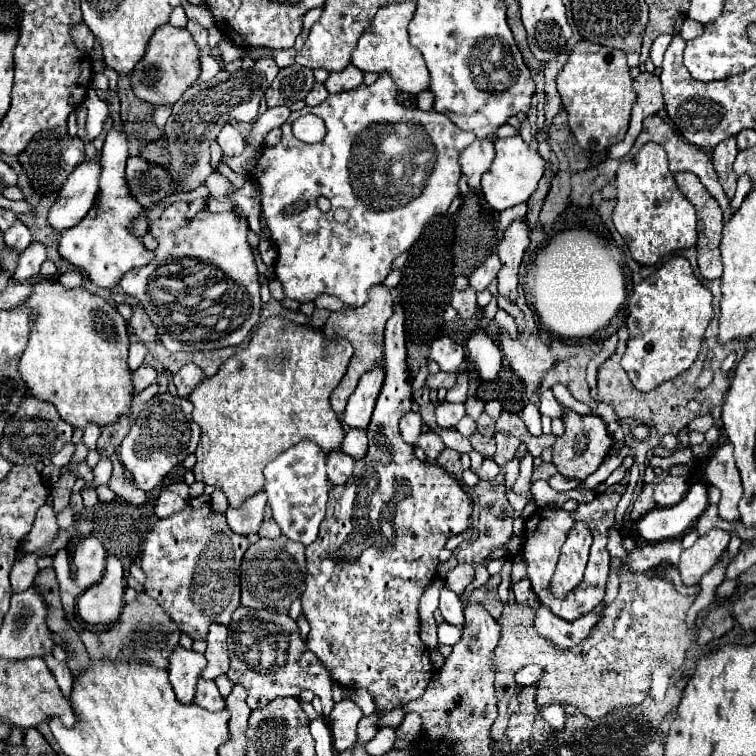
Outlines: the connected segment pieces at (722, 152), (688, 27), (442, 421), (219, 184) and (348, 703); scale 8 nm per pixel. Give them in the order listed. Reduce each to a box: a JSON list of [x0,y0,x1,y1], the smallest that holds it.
[[713,137,737,199],[679,19,703,41],[435,403,465,429],[207,171,233,199],[329,699,363,753]]

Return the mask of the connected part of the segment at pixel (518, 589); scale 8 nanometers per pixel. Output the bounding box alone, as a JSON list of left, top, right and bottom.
[513,577,531,603]

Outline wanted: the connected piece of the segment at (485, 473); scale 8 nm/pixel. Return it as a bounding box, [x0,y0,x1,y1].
[477,459,499,481]

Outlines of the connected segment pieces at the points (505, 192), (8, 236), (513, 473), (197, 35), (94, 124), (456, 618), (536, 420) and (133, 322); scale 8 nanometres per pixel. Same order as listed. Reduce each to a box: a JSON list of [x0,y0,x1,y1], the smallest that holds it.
[[481,135,545,211],[5,219,31,251],[503,457,521,489],[187,21,207,51],[85,89,109,139],[439,587,465,629],[521,403,541,435],[129,305,155,343]]

